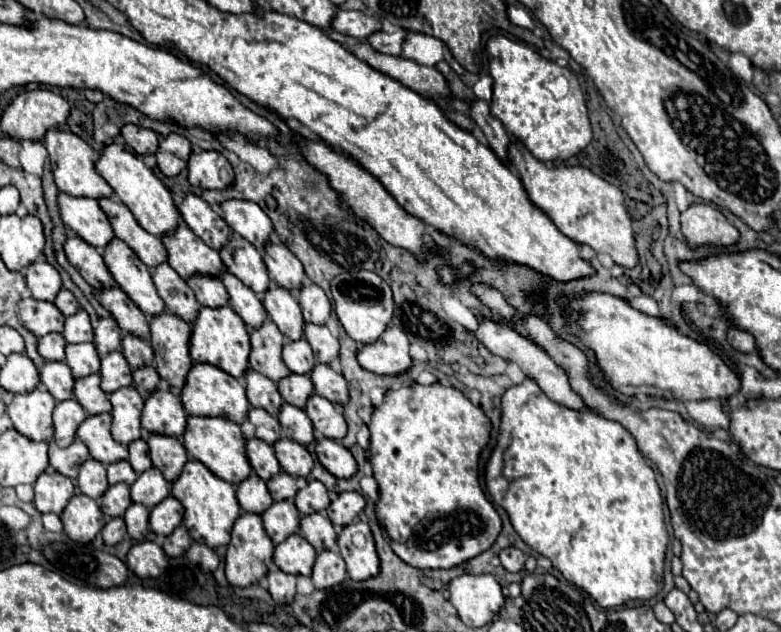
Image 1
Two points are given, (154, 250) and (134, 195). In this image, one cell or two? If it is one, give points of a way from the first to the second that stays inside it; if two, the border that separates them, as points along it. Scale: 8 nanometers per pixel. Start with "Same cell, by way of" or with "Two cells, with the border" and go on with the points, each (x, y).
Two cells, with the border (115, 197), (120, 199), (130, 209), (136, 221), (148, 233), (162, 238)

